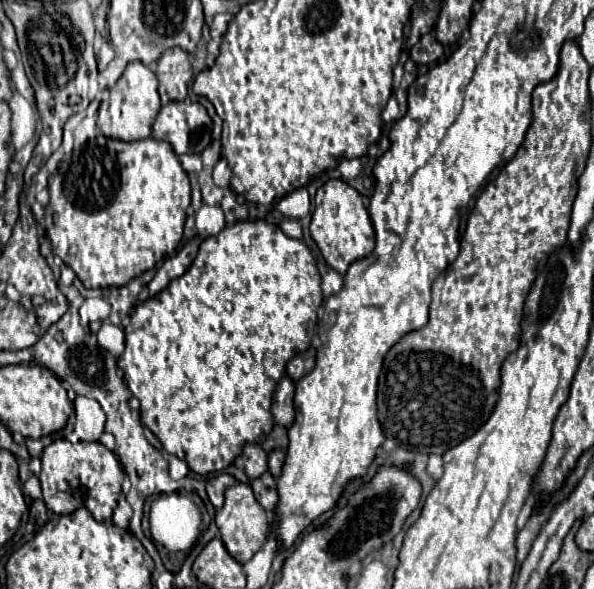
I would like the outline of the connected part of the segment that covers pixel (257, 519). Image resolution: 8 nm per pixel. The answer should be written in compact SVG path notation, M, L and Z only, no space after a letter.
M237 483L225 491L225 505L217 511L215 523L217 523L217 529L225 543L225 549L241 565L247 563L253 557L253 553L257 553L261 549L261 545L265 543L267 533L269 533L269 521L267 521L265 509L255 501L251 487L243 485L243 483Z

